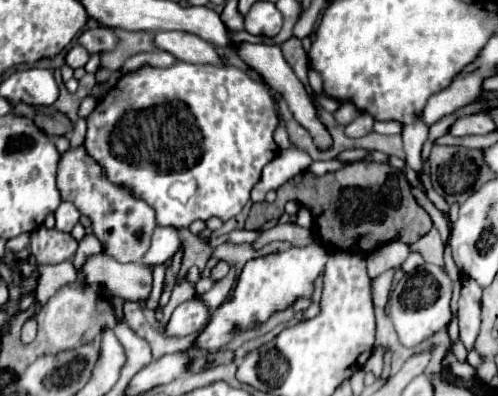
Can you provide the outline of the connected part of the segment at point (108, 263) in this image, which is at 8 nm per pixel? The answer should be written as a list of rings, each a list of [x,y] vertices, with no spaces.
[[[96,253],[78,269],[78,281],[104,285],[116,297],[140,301],[150,295],[152,271],[144,263],[120,263],[106,253]]]

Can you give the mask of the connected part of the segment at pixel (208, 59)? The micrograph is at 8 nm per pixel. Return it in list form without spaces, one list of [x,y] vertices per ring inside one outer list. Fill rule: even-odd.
[[[160,31],[154,37],[154,45],[162,51],[172,53],[178,61],[220,65],[220,55],[216,53],[216,47],[192,33]]]

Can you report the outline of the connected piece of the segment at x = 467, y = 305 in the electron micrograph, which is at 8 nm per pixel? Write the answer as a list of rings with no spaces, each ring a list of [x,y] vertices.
[[[466,279],[458,299],[458,325],[460,341],[468,351],[474,349],[476,335],[480,333],[480,307],[478,307],[480,297],[482,297],[480,285],[474,279]]]

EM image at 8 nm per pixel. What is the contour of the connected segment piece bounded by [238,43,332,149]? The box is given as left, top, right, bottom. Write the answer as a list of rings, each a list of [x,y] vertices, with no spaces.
[[[244,43],[244,45],[238,49],[238,53],[240,53],[240,57],[242,57],[254,71],[258,71],[258,73],[268,81],[268,85],[270,85],[274,91],[278,91],[278,93],[286,99],[286,103],[288,103],[290,111],[294,113],[296,121],[298,121],[302,127],[306,127],[306,129],[310,131],[310,135],[314,137],[314,143],[316,143],[320,149],[330,147],[330,145],[332,145],[332,139],[330,139],[326,127],[324,127],[324,125],[320,123],[320,119],[316,117],[316,109],[314,109],[314,105],[312,105],[312,101],[310,101],[310,97],[308,97],[304,85],[302,85],[300,79],[296,77],[296,73],[292,71],[292,67],[286,63],[286,59],[284,59],[280,47],[278,47],[278,45],[248,45],[248,43]]]

